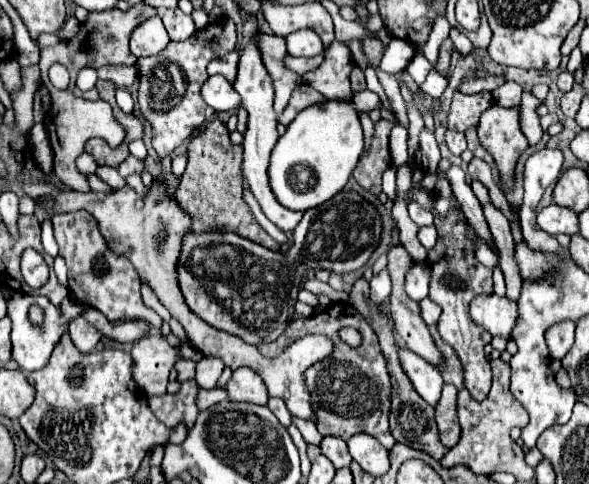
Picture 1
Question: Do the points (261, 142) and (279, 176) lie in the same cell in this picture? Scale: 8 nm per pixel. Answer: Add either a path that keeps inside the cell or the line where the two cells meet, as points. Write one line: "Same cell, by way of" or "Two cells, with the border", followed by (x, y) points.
Two cells, with the border (279, 136), (272, 150), (268, 168), (269, 187), (272, 187), (273, 195), (276, 196), (282, 206), (293, 211), (303, 211)

